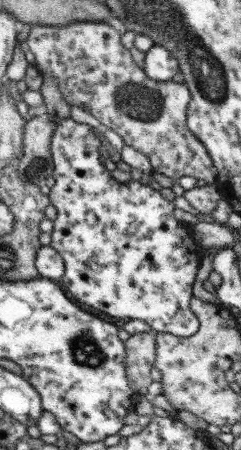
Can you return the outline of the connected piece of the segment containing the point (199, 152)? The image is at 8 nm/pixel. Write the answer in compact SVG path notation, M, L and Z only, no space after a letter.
M75 21L68 25L34 25L26 40L26 49L35 56L34 66L42 75L59 80L59 90L70 106L88 107L92 116L120 136L126 145L147 156L155 173L177 181L188 176L212 185L218 178L215 163L203 143L190 133L184 123L184 113L190 103L190 93L184 83L156 81L138 67L130 51L122 45L120 33L103 21Z

